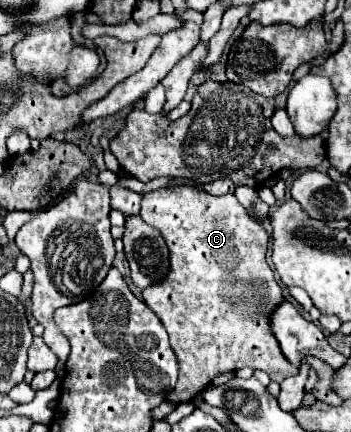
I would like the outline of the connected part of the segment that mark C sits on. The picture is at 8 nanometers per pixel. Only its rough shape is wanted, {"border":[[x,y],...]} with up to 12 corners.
{"border":[[145,194],[171,254],[143,290],[179,360],[167,400],[243,366],[299,368],[269,332],[269,236],[233,194]]}

